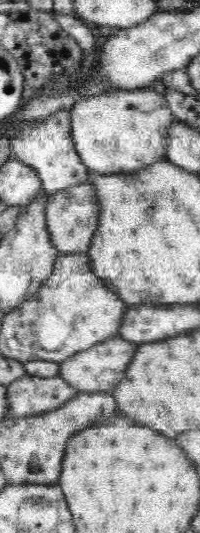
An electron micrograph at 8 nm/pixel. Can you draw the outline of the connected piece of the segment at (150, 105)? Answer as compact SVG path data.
M150 88L114 91L80 102L71 112L73 137L82 162L96 174L134 173L166 160L177 116L166 94Z

